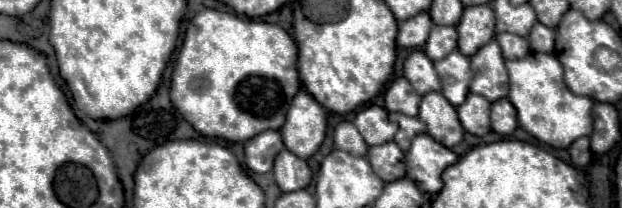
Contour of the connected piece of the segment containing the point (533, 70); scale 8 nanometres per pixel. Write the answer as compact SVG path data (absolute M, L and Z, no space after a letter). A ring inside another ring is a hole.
M528 53L522 59L506 61L510 73L510 93L508 99L518 111L518 123L538 141L568 149L578 137L590 135L590 109L592 99L574 95L562 77L562 65L552 53Z

